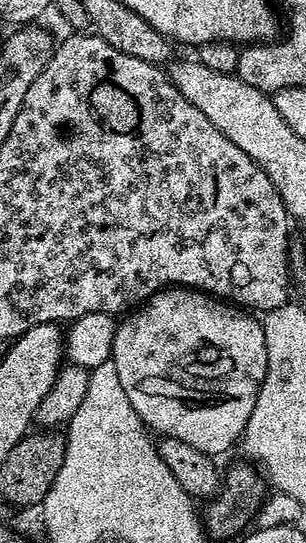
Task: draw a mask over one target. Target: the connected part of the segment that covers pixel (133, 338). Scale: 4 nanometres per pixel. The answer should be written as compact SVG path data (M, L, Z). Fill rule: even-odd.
M178 286L156 292L128 316L131 316L128 320L118 321L111 354L120 370L121 386L134 393L131 401L135 408L142 409L143 400L139 396L151 392L150 431L159 432L160 437L172 436L187 442L212 458L219 458L234 444L236 447L249 422L249 414L253 414L257 406L257 394L267 373L267 347L262 323L242 307L205 292L196 292L193 288Z

